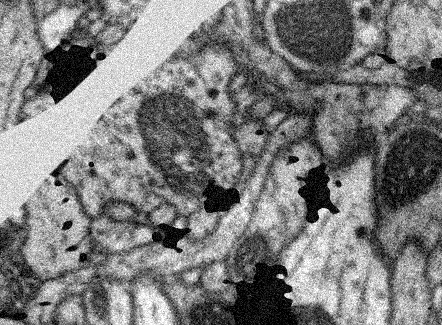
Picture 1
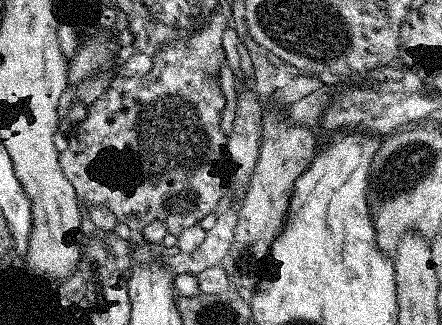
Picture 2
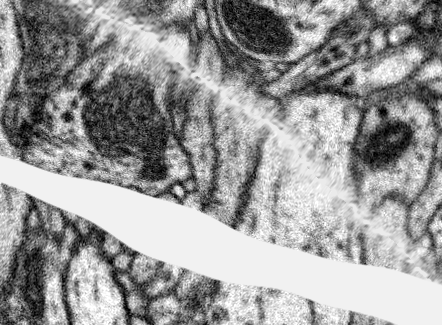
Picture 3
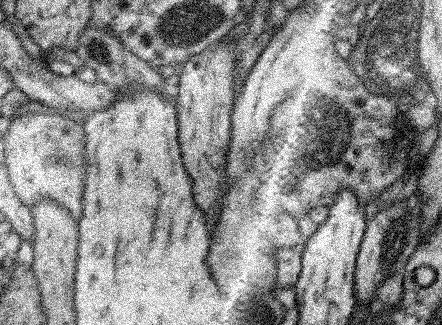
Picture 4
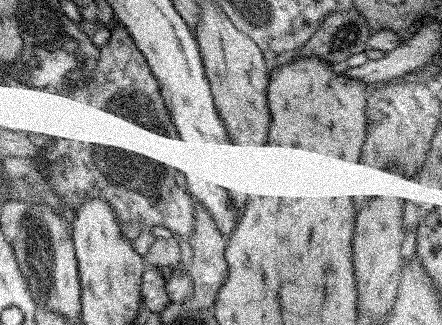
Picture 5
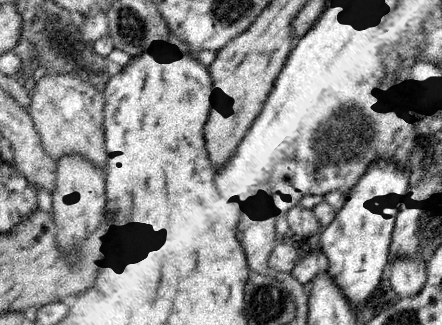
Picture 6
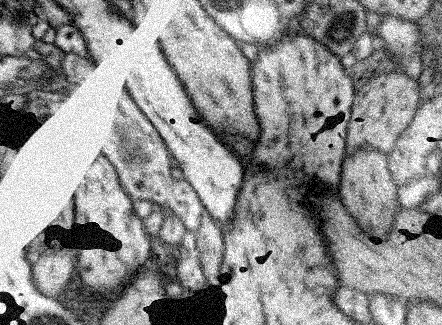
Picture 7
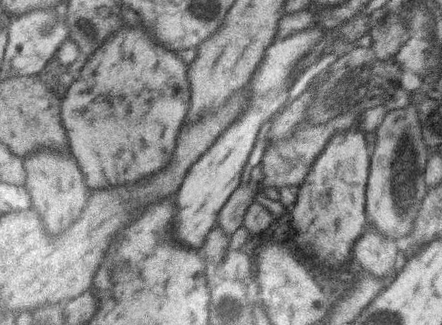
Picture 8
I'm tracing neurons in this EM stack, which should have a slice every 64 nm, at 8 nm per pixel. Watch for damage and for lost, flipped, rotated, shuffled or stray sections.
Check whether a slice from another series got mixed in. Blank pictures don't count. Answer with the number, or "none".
none

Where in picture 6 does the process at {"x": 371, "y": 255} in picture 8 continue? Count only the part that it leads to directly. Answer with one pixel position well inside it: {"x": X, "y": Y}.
{"x": 408, "y": 279}

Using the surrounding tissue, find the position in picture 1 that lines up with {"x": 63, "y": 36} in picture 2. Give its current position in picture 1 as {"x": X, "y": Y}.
{"x": 49, "y": 23}

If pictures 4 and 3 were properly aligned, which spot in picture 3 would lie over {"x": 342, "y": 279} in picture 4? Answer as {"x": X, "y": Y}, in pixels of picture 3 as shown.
{"x": 78, "y": 312}

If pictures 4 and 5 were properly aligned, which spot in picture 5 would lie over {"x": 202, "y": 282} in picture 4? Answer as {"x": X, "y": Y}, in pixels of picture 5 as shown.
{"x": 227, "y": 294}

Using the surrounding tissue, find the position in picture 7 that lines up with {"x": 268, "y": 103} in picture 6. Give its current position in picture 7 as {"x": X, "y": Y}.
{"x": 189, "y": 106}

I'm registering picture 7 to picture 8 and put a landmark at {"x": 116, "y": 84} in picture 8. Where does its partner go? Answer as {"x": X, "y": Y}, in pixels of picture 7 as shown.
{"x": 314, "y": 79}

